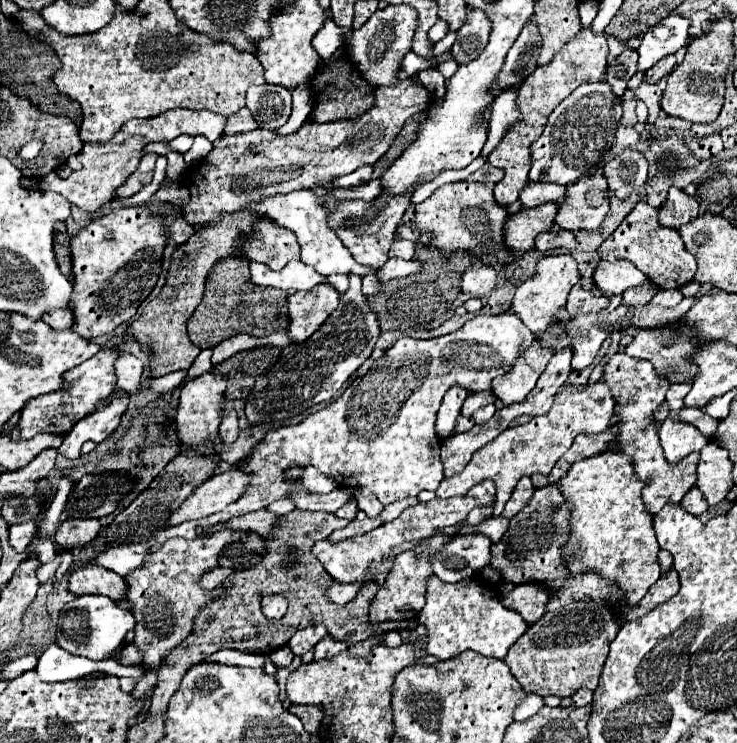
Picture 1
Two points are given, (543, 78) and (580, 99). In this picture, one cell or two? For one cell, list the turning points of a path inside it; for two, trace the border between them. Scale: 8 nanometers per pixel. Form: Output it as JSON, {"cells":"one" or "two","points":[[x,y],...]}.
{"cells":"two","points":[[531,163],[530,145],[542,135],[550,113],[580,85],[604,79]]}

